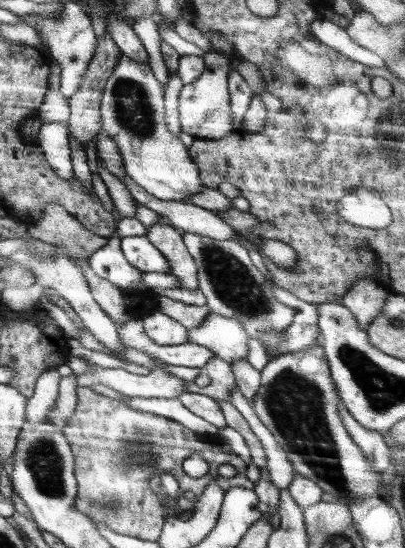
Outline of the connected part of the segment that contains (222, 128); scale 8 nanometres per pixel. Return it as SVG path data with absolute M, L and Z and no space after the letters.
M218 51L206 52L203 60L206 66L204 73L191 84L183 85L180 90L177 105L179 122L181 131L185 131L188 135L217 140L236 131L233 127L228 89L228 74L232 69L232 60Z

